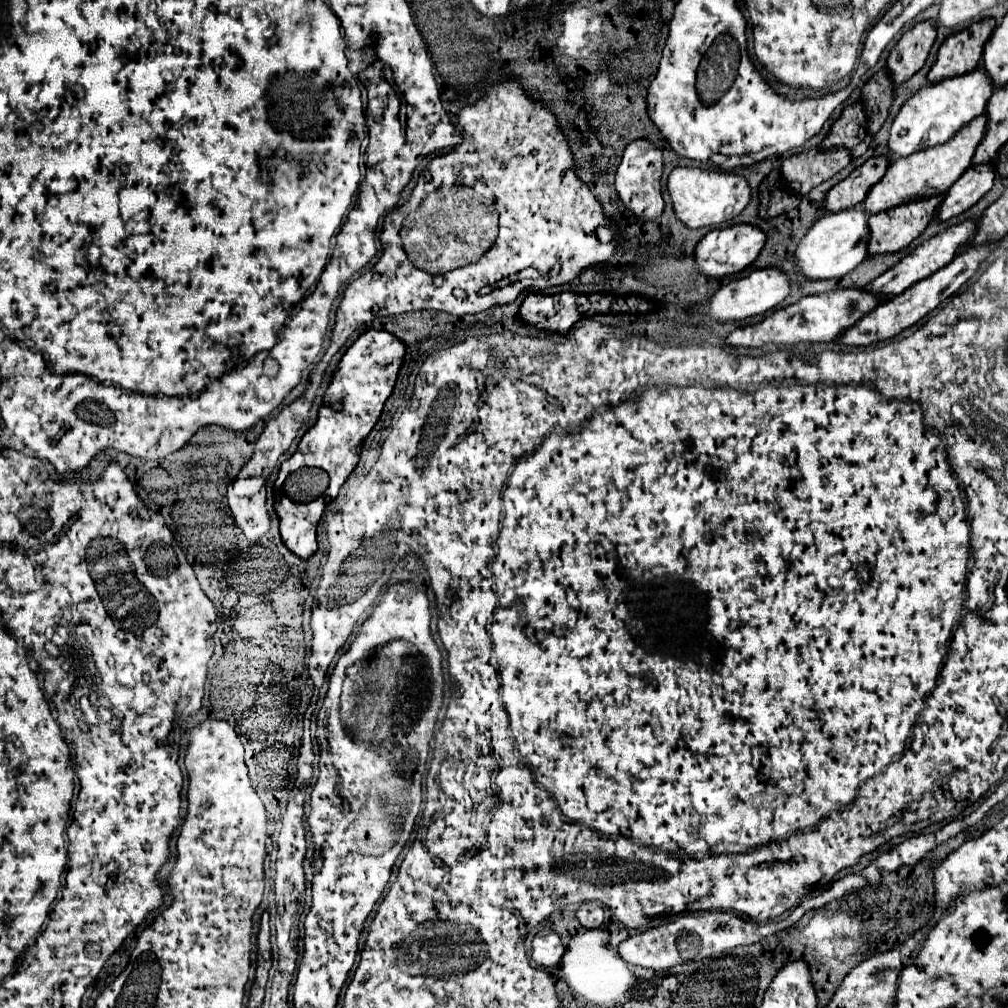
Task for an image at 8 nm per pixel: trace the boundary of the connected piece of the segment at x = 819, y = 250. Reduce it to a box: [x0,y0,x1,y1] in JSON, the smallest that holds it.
[793,205,869,281]

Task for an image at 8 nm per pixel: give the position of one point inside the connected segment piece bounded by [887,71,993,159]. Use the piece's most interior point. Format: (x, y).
(937, 112)

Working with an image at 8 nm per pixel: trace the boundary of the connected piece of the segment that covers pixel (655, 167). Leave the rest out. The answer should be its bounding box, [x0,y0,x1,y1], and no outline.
[615,139,663,221]

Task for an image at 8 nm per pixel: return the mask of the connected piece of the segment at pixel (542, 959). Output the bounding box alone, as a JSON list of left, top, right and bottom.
[533,931,565,967]

